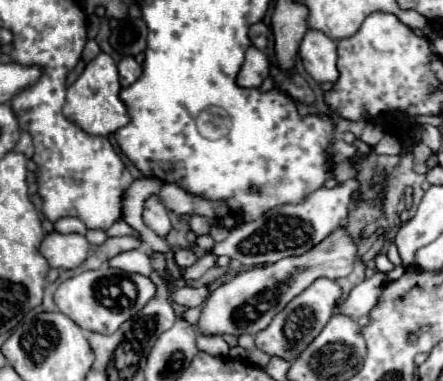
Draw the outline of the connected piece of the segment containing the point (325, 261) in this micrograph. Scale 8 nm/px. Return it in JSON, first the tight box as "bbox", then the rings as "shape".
{"bbox":[196,229,356,335],"shape":[[[336,229],[330,237],[326,237],[320,245],[312,247],[308,253],[300,257],[286,257],[274,265],[256,267],[244,273],[234,275],[228,283],[216,287],[206,305],[202,307],[200,321],[196,329],[202,335],[256,335],[266,329],[276,313],[280,313],[296,295],[300,295],[306,287],[310,287],[316,279],[340,279],[348,277],[356,261],[356,243],[348,237],[344,229]]]}

